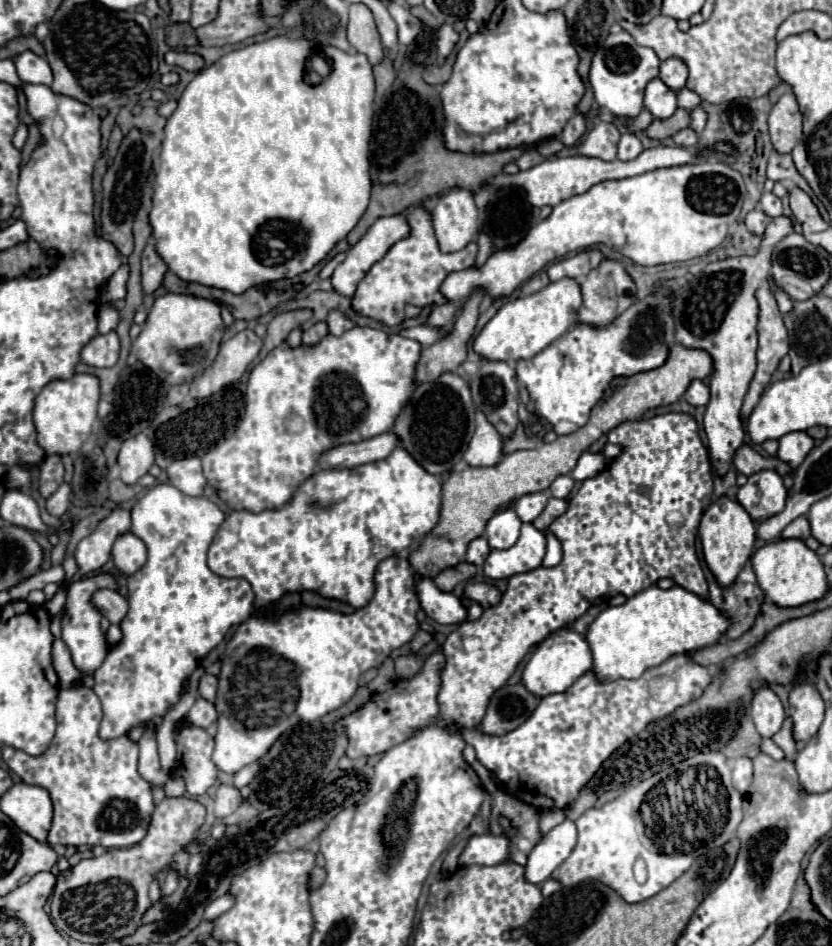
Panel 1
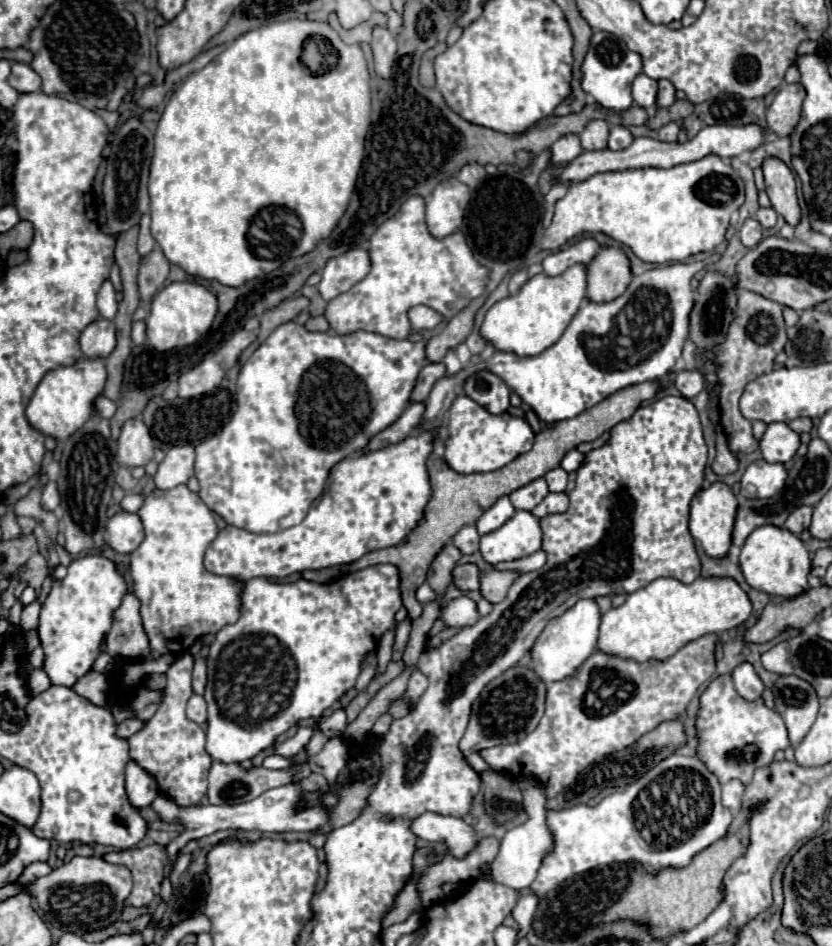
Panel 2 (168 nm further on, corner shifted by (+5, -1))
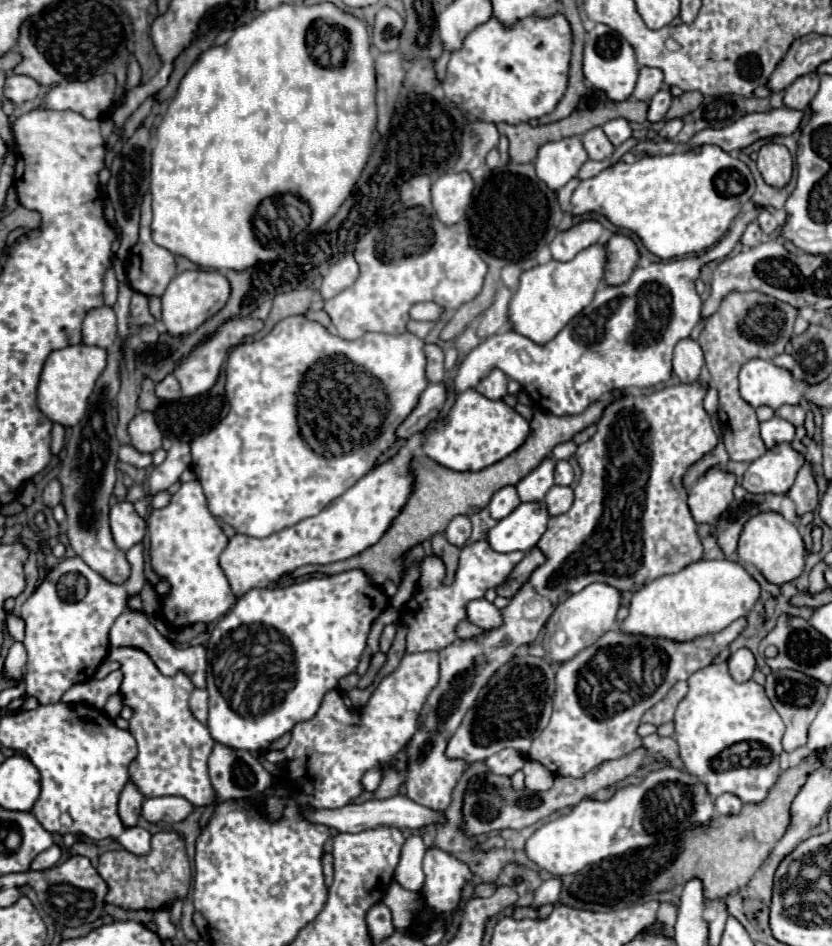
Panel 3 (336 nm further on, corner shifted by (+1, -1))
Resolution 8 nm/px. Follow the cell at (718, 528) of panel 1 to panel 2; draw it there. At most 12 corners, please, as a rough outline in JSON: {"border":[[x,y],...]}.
{"border":[[726,483],[702,489],[690,533],[712,559],[732,547],[738,499]]}

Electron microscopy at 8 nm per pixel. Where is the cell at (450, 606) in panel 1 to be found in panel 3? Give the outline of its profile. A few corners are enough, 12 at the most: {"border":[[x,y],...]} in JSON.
{"border":[[486,599],[468,603],[468,621],[486,631],[504,623]]}

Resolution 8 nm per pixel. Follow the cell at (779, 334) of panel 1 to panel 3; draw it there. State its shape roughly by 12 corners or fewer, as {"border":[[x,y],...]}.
{"border":[[732,291],[698,337],[732,461],[766,453],[738,367],[784,353],[796,307]]}

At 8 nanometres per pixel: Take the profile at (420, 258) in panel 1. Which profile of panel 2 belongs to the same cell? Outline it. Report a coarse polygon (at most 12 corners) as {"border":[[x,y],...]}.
{"border":[[408,199],[370,239],[370,273],[332,299],[338,335],[392,339],[410,307],[450,319],[484,293],[460,231]]}

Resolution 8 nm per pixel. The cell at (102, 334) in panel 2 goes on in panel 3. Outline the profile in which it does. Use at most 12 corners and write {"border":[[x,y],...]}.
{"border":[[112,307],[92,309],[82,341],[108,349],[116,339]]}

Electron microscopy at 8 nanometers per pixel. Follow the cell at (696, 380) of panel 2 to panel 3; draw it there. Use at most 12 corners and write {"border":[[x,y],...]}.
{"border":[[686,337],[674,347],[674,373],[682,383],[700,377],[700,345]]}

